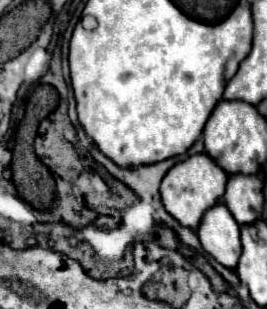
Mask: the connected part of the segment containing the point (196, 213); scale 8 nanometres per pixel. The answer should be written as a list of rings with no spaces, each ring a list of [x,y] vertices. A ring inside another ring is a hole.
[[[206,153],[190,155],[188,159],[176,163],[162,179],[160,185],[162,203],[176,221],[182,221],[182,225],[190,229],[198,229],[204,211],[222,199],[222,193],[226,189],[226,177],[228,177],[226,171],[218,167],[218,163],[210,155]]]

